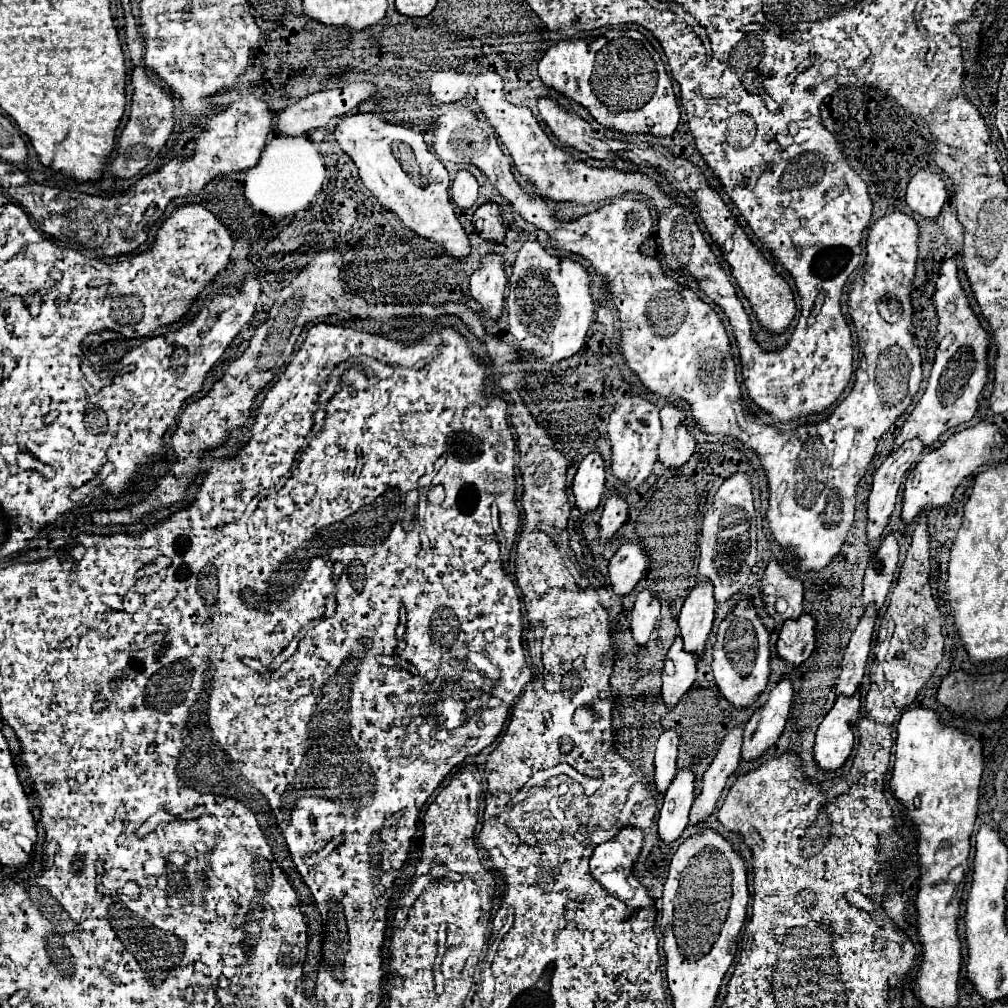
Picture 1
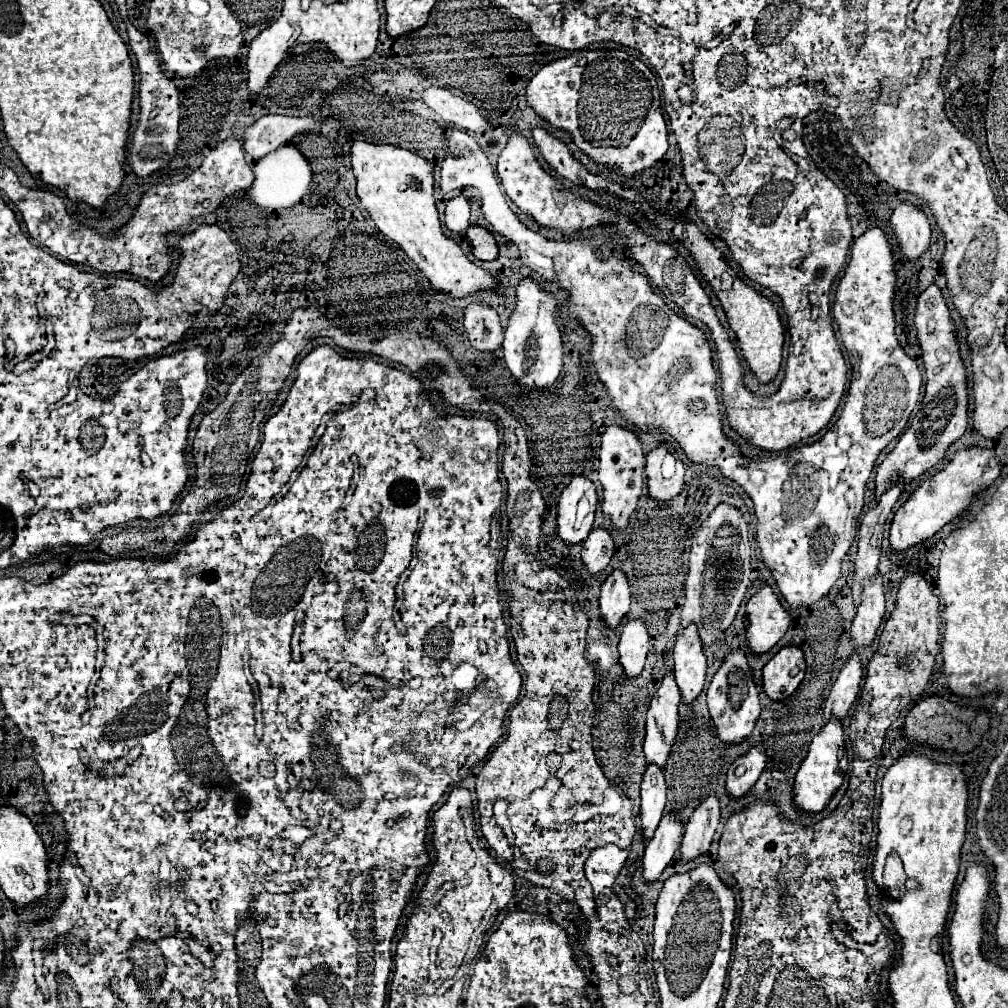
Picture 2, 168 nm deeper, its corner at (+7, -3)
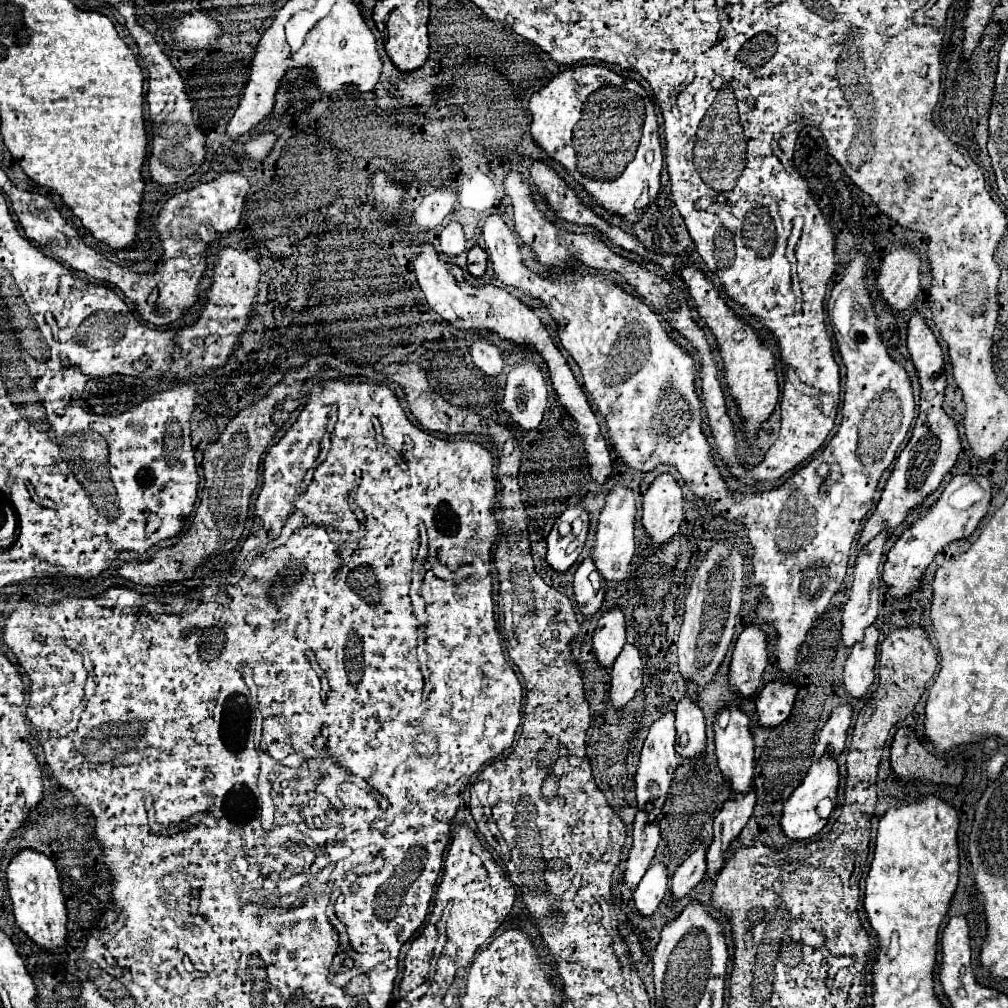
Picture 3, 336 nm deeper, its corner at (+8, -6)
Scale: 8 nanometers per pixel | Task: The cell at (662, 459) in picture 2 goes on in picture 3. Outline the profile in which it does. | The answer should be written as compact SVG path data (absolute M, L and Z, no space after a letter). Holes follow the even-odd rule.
M663 473L645 493L641 523L653 543L667 543L677 535L683 521L681 487L669 473Z

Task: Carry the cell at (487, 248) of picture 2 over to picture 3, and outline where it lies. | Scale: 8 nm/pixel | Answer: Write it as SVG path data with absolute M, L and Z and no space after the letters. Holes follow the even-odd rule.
M473 247L471 251L469 251L469 259L467 259L467 269L469 269L469 273L473 275L473 277L483 277L483 273L485 273L485 269L487 269L487 253L481 249L481 247Z

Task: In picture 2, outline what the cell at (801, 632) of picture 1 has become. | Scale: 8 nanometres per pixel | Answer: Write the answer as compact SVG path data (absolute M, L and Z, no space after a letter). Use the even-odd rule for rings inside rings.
M784 646L764 666L764 692L772 700L784 700L796 690L804 672L804 652L796 646Z

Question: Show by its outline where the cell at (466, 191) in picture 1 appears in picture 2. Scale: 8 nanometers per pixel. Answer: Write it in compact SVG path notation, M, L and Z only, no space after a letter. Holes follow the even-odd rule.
M460 194L452 200L448 200L446 212L444 212L446 228L450 228L456 234L462 234L470 226L468 218L470 218L470 200L466 196Z

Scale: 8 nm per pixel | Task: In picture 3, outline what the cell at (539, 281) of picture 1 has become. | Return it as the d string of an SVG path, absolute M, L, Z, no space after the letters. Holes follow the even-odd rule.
M523 361L507 373L501 405L513 423L517 423L523 431L533 431L539 427L547 405L547 381L537 363Z

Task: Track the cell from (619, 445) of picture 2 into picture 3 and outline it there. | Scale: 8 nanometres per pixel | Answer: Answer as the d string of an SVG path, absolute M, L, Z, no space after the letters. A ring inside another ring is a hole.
M617 485L607 497L605 497L605 509L601 511L597 533L595 533L595 547L591 559L595 561L597 571L603 575L605 583L609 587L617 587L621 581L625 581L629 573L631 559L635 555L635 537L633 537L633 525L635 525L635 491L625 489Z

